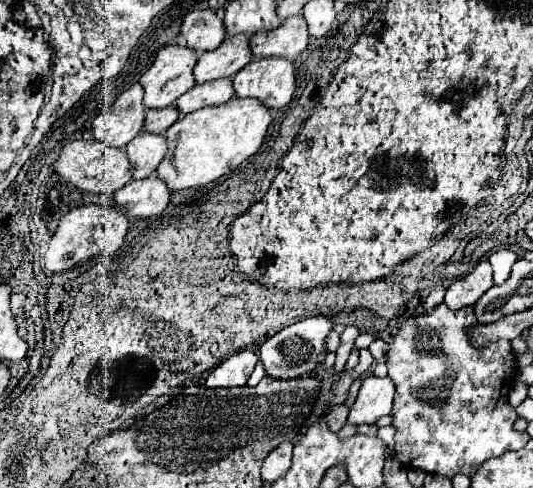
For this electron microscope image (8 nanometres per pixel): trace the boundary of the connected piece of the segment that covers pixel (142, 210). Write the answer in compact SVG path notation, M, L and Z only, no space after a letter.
M157 174L143 180L131 180L115 192L115 210L125 216L157 216L169 204L169 188Z

